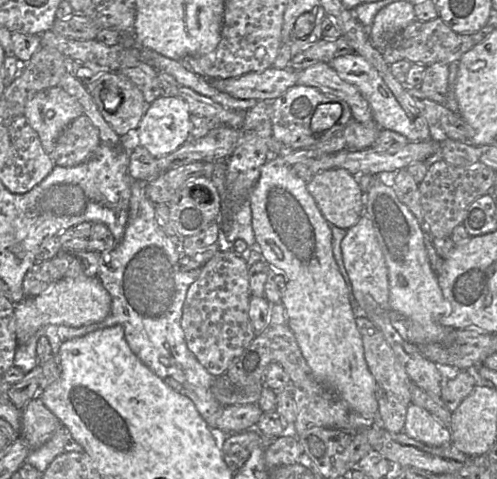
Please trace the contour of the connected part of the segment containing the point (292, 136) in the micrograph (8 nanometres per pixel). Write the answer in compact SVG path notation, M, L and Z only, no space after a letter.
M302 84L290 87L285 93L272 101L273 138L292 149L307 148L321 142L321 136L316 135L311 130L310 122L316 107L327 102L338 102L342 105L342 115L337 122L338 124L347 125L353 118L347 102L338 96L326 94L315 87Z

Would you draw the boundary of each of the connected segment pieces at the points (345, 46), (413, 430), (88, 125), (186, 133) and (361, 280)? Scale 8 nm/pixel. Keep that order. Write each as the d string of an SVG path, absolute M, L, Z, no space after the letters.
M344 36L337 39L322 38L295 55L289 69L301 71L318 62L331 62L336 57L353 53L354 49Z
M415 404L408 407L403 432L428 446L452 444L450 430L426 409Z
M83 114L62 131L50 157L55 165L77 166L92 157L101 143L99 130Z
M176 96L159 97L150 103L138 126L138 145L146 148L156 159L166 156L190 140L191 111L185 100Z
M363 213L363 215L360 217L359 221L352 227L350 227L349 229L347 229L347 233L345 235L345 237L343 238L342 242L341 242L341 250L342 250L342 255L343 255L343 261L344 261L344 265L345 265L345 268L346 268L346 271L349 275L349 278L351 280L351 283L352 283L352 291L353 291L353 294L357 300L357 302L363 307L363 295L365 294L369 294L373 297L373 299L383 308L383 309L387 309L389 310L391 313L393 313L390 309L389 309L389 281L388 281L388 269L387 269L387 266L386 266L386 262L385 262L385 259L384 259L384 255L382 253L382 250L381 250L381 247L379 245L379 242L378 242L378 239L376 237L376 234L375 234L375 230L374 230L374 227L373 227L373 224L372 224L372 221L370 220L370 218L365 214Z

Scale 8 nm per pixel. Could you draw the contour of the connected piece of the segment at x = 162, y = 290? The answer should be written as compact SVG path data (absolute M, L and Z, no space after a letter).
M133 180L129 219L123 239L106 253L105 262L96 275L111 296L111 312L101 322L82 327L49 324L36 331L25 343L18 345L14 365L25 374L38 365L36 346L41 336L49 340L52 354L58 357L60 346L67 340L115 325L122 325L133 353L159 378L172 377L183 386L183 394L195 404L211 430L224 408L214 397L211 375L188 349L181 320L189 287L198 279L201 269L184 271L179 261L180 243L159 226L155 204L146 196L145 183Z

